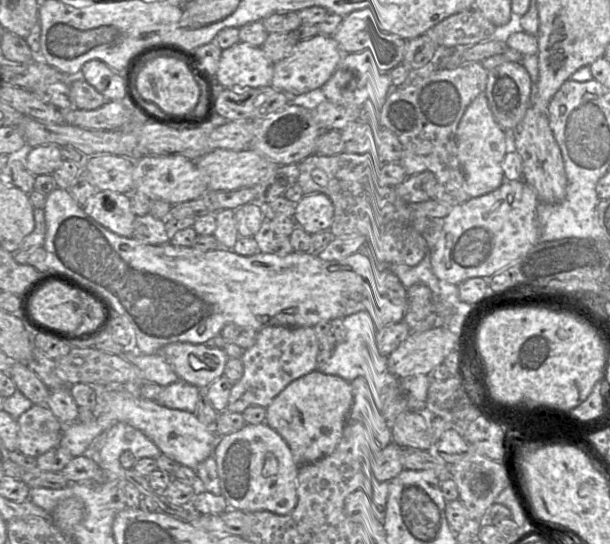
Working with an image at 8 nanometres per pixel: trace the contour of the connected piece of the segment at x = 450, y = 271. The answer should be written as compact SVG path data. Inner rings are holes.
M504 180L496 190L453 206L446 217L432 250L430 264L435 276L446 283L458 285L473 277L490 277L526 255L539 241L536 191L524 180Z

